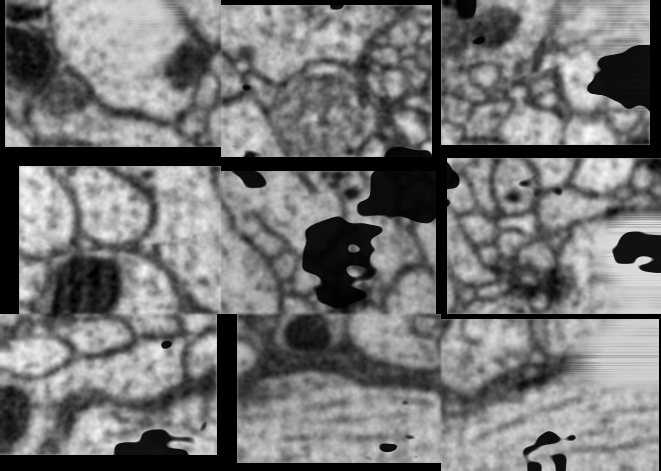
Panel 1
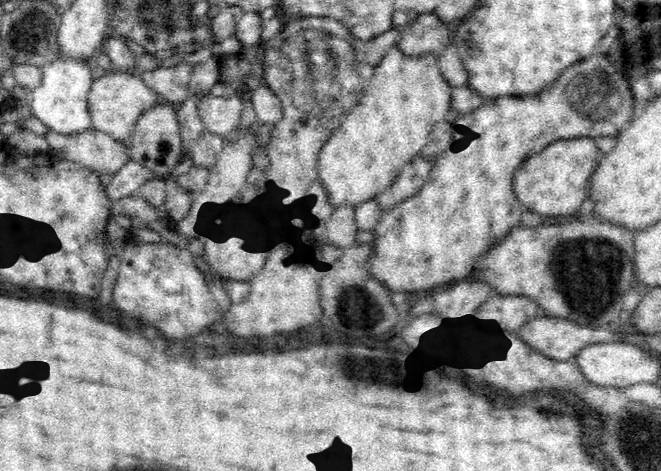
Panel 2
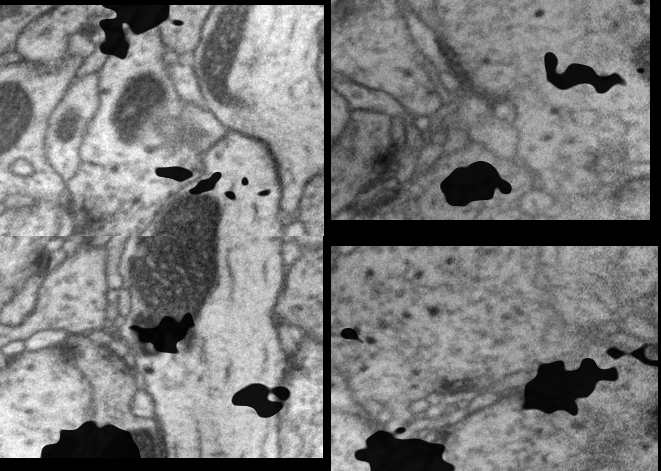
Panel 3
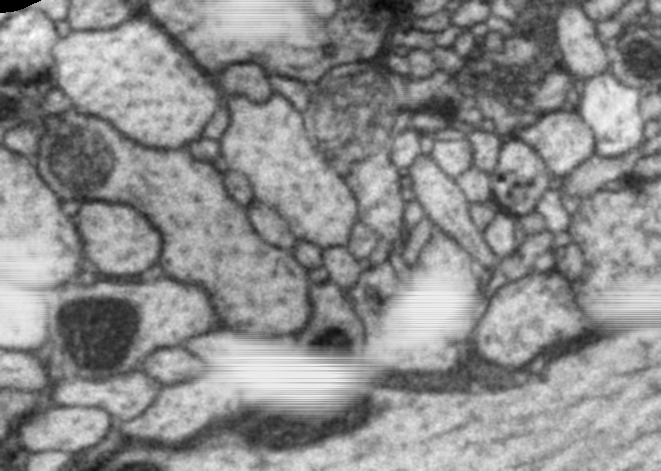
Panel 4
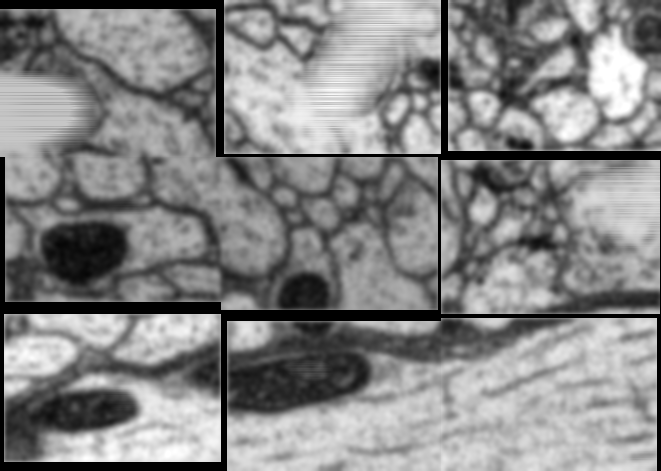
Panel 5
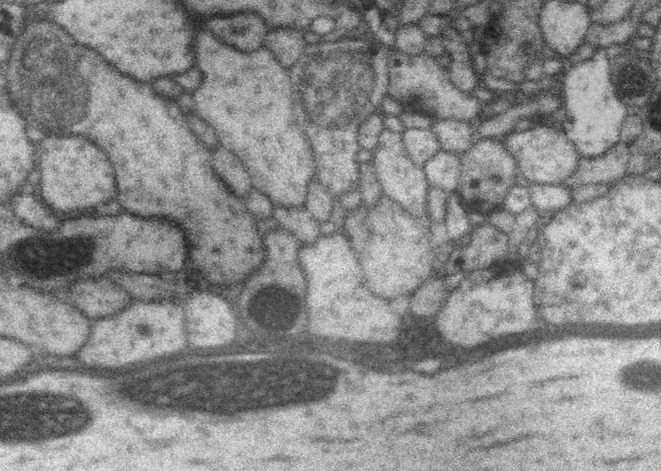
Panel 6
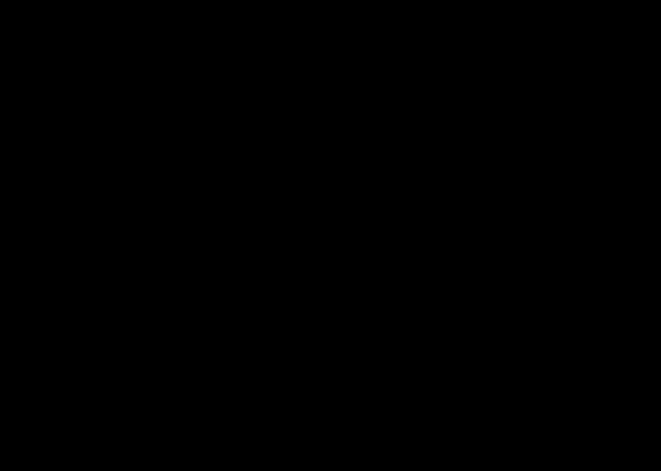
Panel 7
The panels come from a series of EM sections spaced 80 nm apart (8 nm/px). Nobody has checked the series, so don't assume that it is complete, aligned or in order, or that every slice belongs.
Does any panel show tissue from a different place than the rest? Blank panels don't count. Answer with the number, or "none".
3

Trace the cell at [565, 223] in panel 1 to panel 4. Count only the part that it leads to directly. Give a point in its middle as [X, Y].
[589, 178]

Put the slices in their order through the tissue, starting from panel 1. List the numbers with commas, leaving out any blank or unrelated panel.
1, 2, 4, 5, 6

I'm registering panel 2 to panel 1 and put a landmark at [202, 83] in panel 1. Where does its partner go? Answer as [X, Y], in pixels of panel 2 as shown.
[451, 65]

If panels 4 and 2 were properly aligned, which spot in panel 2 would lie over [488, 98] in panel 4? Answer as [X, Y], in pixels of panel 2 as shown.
[186, 61]

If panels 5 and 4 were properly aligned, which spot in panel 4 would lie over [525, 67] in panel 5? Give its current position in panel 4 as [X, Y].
[519, 103]

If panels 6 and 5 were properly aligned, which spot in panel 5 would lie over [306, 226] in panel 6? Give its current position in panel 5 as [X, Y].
[326, 208]

